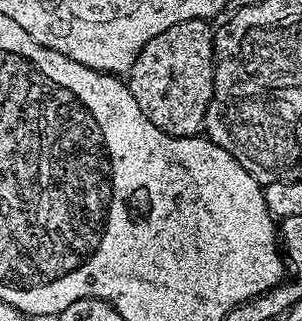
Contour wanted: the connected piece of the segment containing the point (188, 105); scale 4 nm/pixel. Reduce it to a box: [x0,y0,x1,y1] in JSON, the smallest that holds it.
[128,18,214,138]

